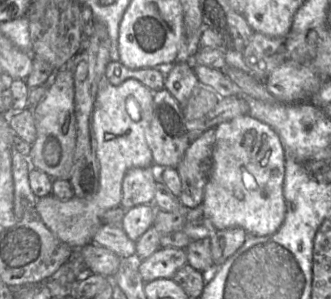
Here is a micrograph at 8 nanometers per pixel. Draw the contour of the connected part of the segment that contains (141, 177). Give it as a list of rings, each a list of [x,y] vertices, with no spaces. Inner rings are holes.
[[[154,166],[128,170],[122,182],[121,206],[128,210],[141,204],[154,204],[158,169]]]

